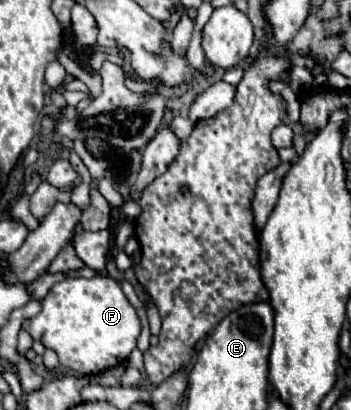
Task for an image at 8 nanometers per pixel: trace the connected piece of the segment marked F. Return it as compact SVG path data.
M95 274L93 278L65 278L57 282L43 298L41 312L25 320L23 328L57 352L65 370L83 376L99 374L125 362L141 334L141 320L119 282L111 276Z

